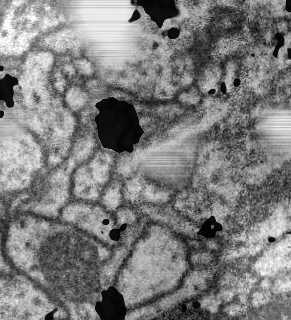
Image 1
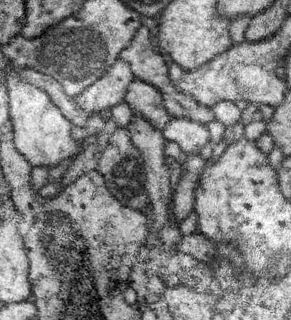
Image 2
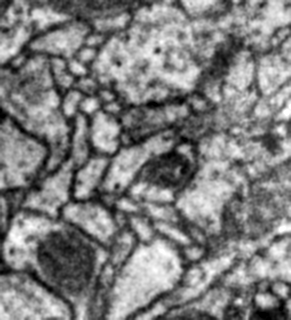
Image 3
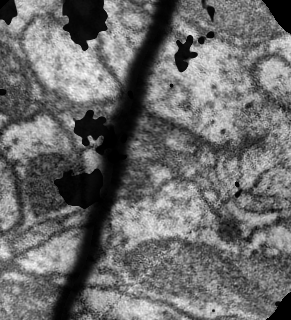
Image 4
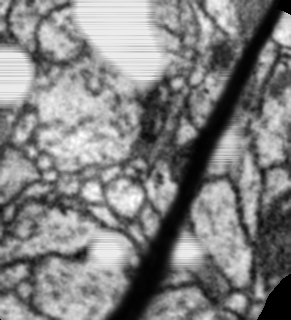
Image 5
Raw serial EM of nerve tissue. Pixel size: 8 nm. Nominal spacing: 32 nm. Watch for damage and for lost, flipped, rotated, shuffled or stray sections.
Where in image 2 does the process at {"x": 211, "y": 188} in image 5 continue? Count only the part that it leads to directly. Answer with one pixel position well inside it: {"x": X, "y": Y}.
{"x": 42, "y": 135}

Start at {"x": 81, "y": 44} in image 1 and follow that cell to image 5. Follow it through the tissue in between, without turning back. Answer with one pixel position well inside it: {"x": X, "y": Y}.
{"x": 16, "y": 170}

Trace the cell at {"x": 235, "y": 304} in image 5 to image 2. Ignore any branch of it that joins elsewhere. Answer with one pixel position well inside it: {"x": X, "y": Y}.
{"x": 76, "y": 51}

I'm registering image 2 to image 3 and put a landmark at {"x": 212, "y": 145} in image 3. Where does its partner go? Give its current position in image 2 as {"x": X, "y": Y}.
{"x": 138, "y": 228}

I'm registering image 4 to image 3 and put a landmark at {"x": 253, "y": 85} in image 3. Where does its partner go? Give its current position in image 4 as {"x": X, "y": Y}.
{"x": 253, "y": 176}

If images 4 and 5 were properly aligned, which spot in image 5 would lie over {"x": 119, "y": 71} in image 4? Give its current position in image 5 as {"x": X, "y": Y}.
{"x": 83, "y": 242}

